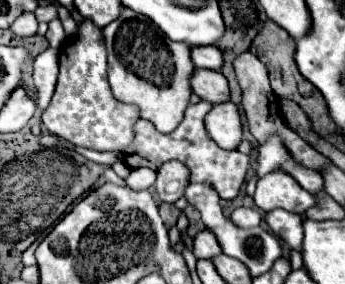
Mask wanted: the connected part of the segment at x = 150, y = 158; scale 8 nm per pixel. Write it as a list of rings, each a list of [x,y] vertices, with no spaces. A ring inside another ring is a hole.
[[[200,100],[198,104],[190,104],[186,108],[184,120],[170,134],[158,132],[154,128],[154,124],[140,118],[134,126],[134,142],[124,152],[124,162],[130,168],[146,166],[146,168],[158,170],[168,160],[180,160],[190,168],[192,182],[208,182],[214,186],[214,190],[220,194],[220,198],[226,198],[226,200],[236,198],[236,194],[240,192],[240,186],[244,184],[244,178],[250,170],[250,156],[246,156],[238,150],[226,152],[226,150],[218,148],[218,144],[210,138],[206,126],[204,126],[204,118],[210,110],[212,110],[212,104],[204,102],[204,100]]]

